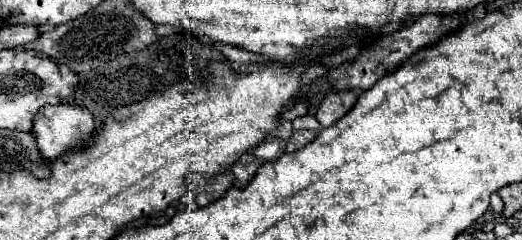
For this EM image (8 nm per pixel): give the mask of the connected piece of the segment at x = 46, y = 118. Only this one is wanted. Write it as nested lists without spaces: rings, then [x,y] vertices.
[[[46,105],[36,113],[32,135],[46,159],[56,159],[68,149],[84,145],[94,133],[96,121],[86,107],[80,105]]]

